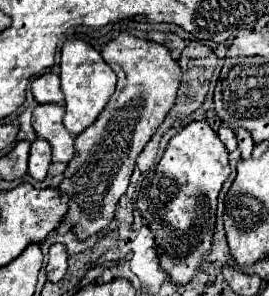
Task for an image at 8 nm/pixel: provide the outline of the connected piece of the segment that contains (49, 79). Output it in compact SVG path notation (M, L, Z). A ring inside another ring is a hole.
M54 72L38 76L30 88L32 88L36 102L40 102L40 104L48 104L48 102L64 104L64 94L60 90L60 78Z

